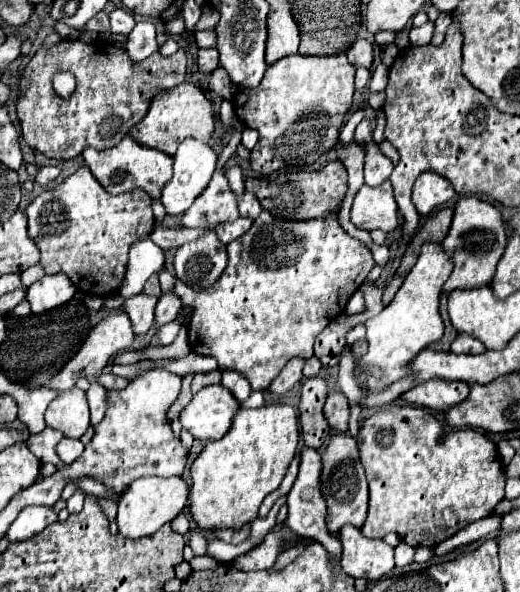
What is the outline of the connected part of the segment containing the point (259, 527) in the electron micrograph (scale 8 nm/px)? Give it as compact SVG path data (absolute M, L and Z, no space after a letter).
M281 497L273 507L271 507L271 511L269 511L269 515L267 517L263 517L263 519L255 519L253 523L251 523L251 533L249 533L249 541L255 541L257 545L265 539L265 535L273 529L273 525L275 525L275 519L277 519L277 511L279 511L279 507L285 503L285 497Z

